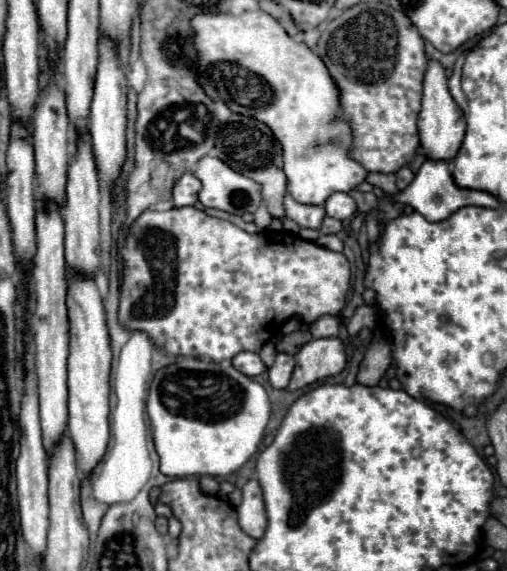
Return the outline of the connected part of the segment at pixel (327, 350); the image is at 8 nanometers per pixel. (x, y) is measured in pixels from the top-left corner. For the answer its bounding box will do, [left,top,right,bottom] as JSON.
[287,338,345,392]

